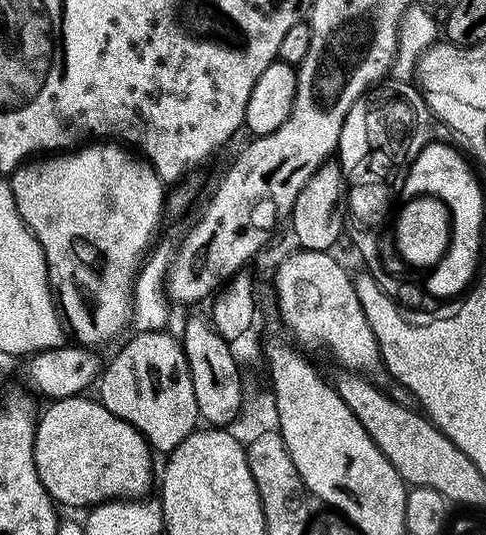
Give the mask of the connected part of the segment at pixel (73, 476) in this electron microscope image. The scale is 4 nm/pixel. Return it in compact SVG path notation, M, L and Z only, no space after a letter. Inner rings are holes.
M76 395L74 397L66 397L55 399L48 404L48 408L39 415L37 419L37 426L35 432L35 470L38 472L39 479L42 480L43 487L53 498L53 501L61 507L68 506L70 508L90 508L94 505L100 505L104 501L115 500L136 500L145 497L145 494L152 486L154 486L154 478L152 482L152 457L154 457L151 447L145 438L138 433L136 429L130 424L126 424L120 417L114 416L109 409L102 405L99 399L88 398L85 395Z

